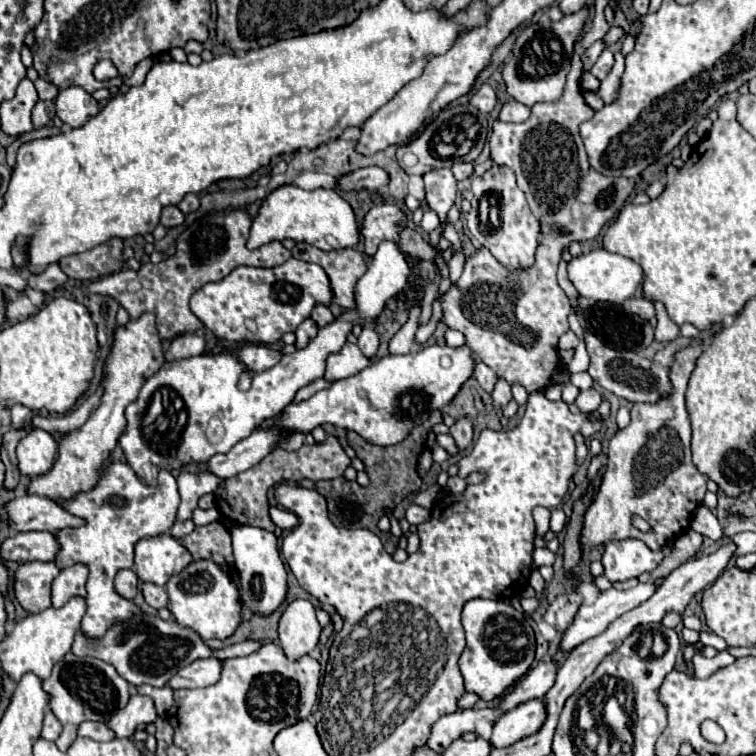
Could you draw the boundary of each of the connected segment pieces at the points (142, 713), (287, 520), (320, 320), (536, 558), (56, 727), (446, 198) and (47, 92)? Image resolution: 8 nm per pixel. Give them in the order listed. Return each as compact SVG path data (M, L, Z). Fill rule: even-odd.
M135 694L129 698L129 704L117 710L113 716L109 716L105 724L109 730L115 732L117 738L131 738L139 724L149 724L155 720L157 720L157 714L153 708L153 700L149 696Z
M271 508L271 520L279 528L293 528L297 524L297 516L293 516L293 512L287 512L281 508Z
M317 304L317 306L313 308L313 312L311 312L311 318L317 322L317 326L319 326L319 328L323 328L325 324L329 324L329 322L333 320L333 314L331 314L331 310L329 310L327 306Z
M547 547L536 548L533 552L533 567L539 568L541 566L551 566L555 562L555 554L549 552Z
M47 708L45 710L45 720L43 720L43 730L41 730L41 736L45 740L57 740L61 734L61 722L55 718L55 714Z
M439 168L439 170L429 170L423 176L425 180L425 200L429 208L433 208L441 220L445 220L449 208L455 202L457 194L457 180L453 178L449 168Z
M43 78L35 80L35 88L37 88L37 94L39 94L39 100L55 100L57 94L59 94L59 88L53 86L51 82L43 80Z

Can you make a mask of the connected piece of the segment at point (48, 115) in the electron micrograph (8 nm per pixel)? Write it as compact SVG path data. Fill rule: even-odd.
M37 102L33 108L33 128L43 128L51 118L55 116L55 104L53 102Z

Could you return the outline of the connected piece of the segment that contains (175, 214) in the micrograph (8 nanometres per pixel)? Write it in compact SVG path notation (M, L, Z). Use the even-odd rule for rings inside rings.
M167 206L165 210L163 210L163 214L161 214L161 224L165 226L165 228L173 228L173 226L179 226L179 224L183 224L183 214L181 214L181 210L177 208L177 206Z

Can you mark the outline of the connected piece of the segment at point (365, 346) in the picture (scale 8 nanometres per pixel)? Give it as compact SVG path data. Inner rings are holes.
M363 326L363 332L359 334L357 346L361 348L361 352L363 352L365 356L375 356L375 352L377 352L377 348L379 348L377 332L375 332L371 326Z

